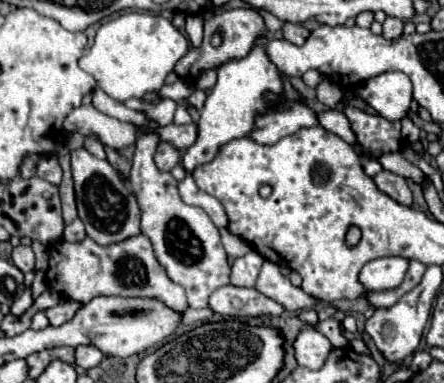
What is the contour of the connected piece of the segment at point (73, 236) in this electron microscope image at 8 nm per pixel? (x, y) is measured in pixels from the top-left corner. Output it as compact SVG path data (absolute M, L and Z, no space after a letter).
M75 218L71 224L65 226L65 232L63 232L63 240L67 242L79 242L83 240L87 234L85 234L85 228L83 228L83 222L79 218Z

